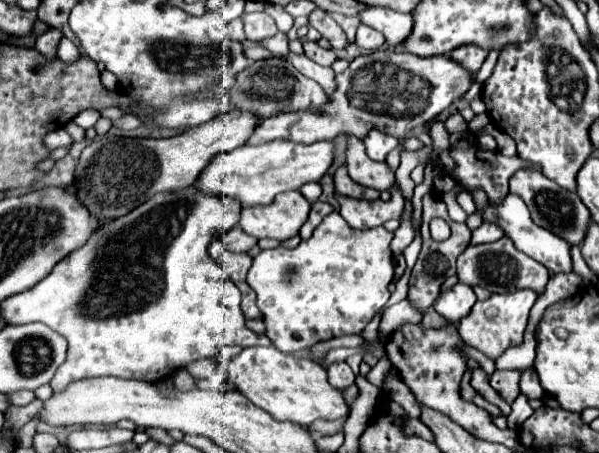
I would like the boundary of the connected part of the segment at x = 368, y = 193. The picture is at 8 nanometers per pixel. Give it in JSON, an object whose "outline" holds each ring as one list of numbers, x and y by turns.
{"outline":[[341,165,337,171,335,171,335,189,341,193,341,195,349,195,349,197,363,197,363,199,377,199,381,193,377,193,375,189,361,189,361,185,357,185,349,173,347,173,347,167]]}

